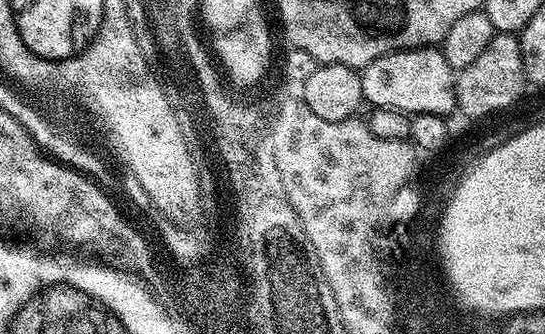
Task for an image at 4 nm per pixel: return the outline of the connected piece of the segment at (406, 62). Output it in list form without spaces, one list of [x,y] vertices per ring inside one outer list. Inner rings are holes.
[[[441,48],[399,49],[376,59],[361,70],[364,98],[371,106],[399,109],[411,115],[454,113],[454,83],[456,70],[444,59]]]

